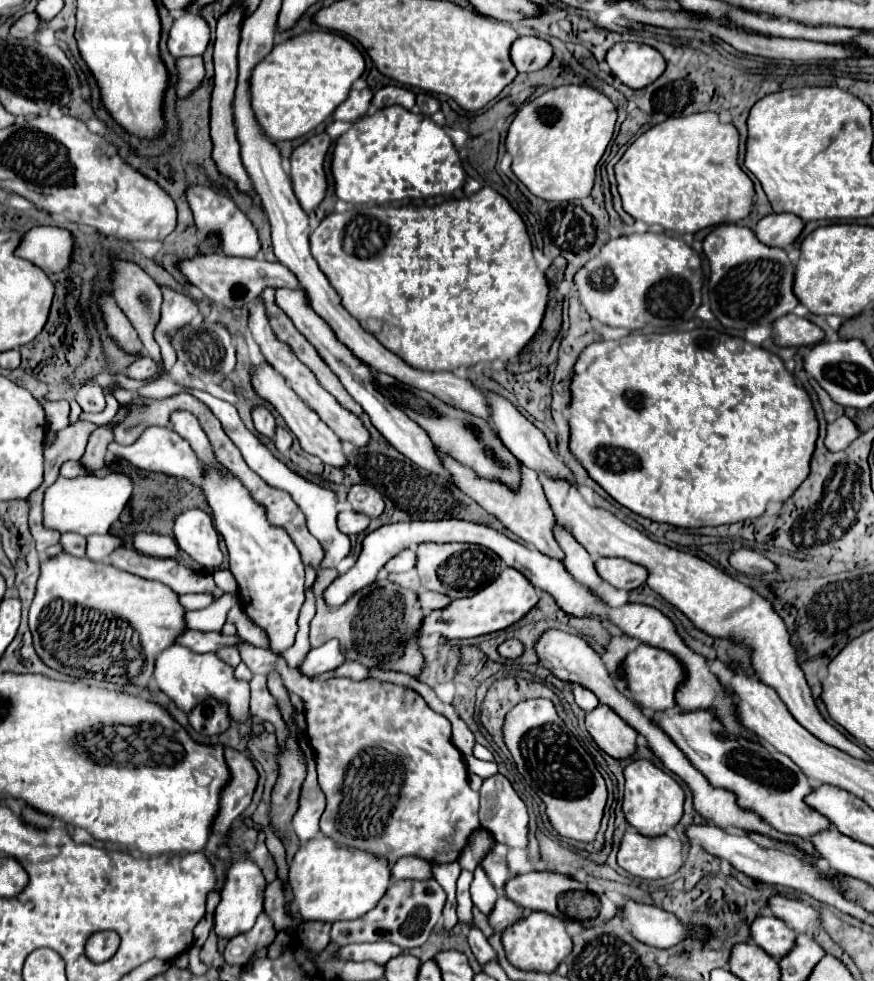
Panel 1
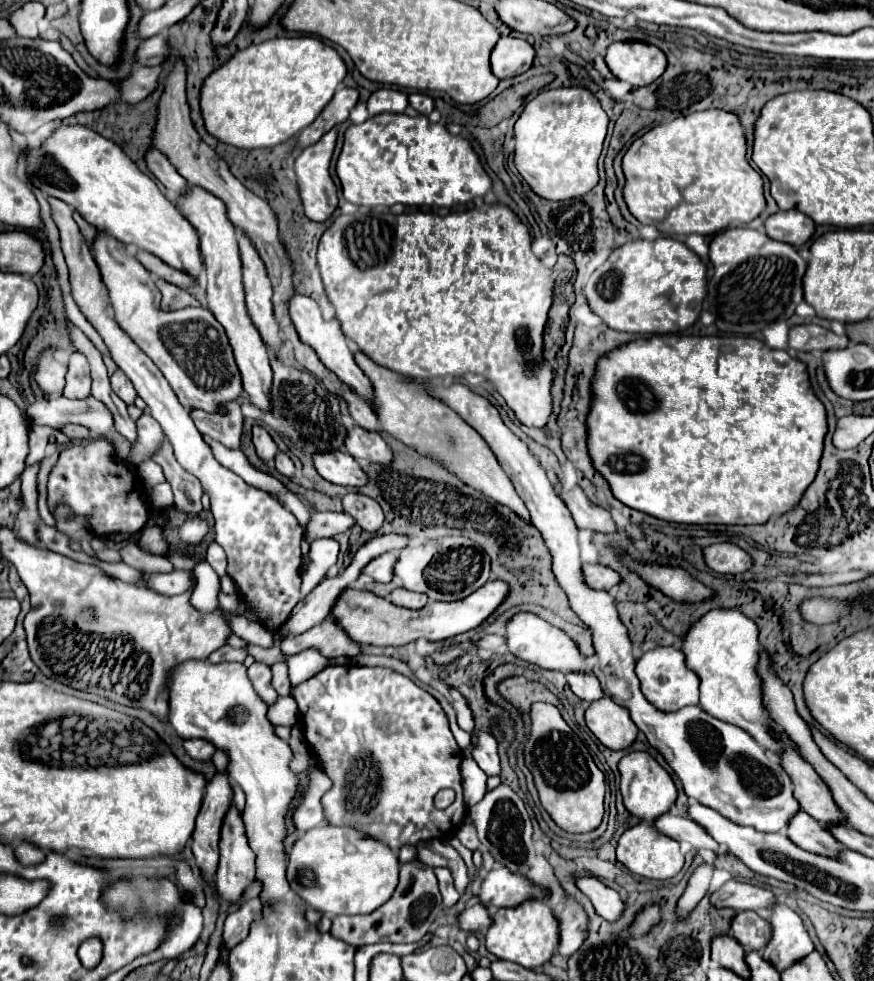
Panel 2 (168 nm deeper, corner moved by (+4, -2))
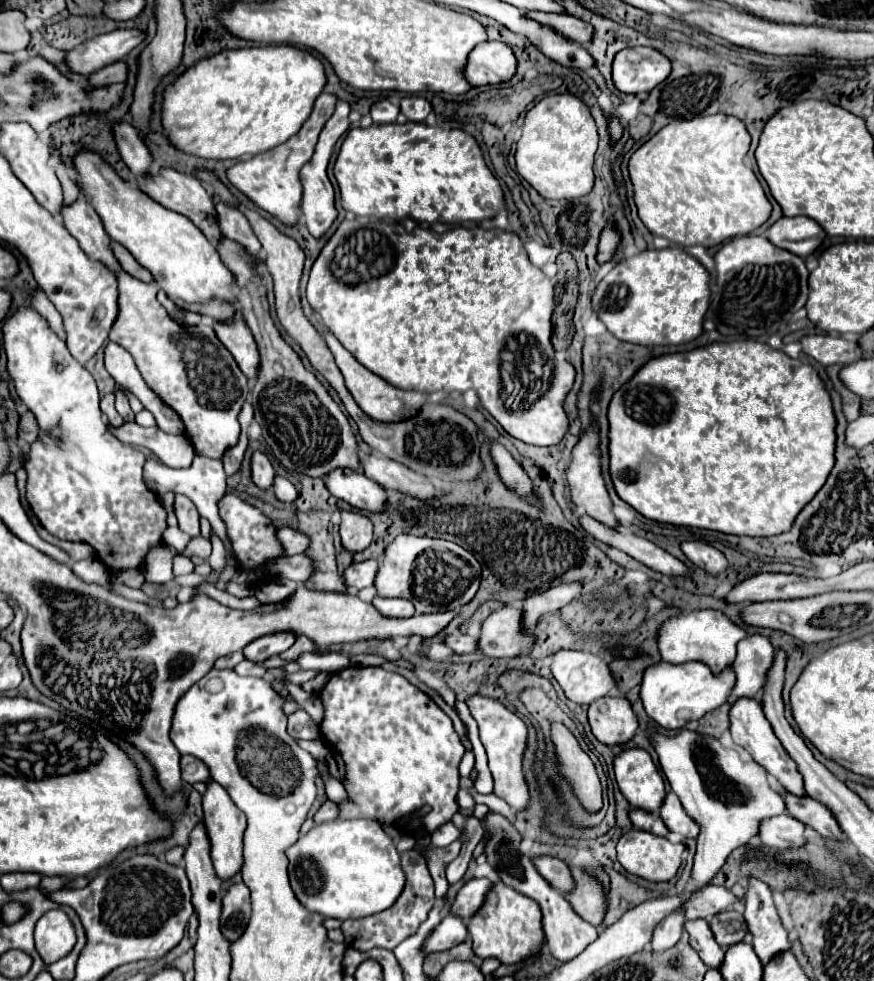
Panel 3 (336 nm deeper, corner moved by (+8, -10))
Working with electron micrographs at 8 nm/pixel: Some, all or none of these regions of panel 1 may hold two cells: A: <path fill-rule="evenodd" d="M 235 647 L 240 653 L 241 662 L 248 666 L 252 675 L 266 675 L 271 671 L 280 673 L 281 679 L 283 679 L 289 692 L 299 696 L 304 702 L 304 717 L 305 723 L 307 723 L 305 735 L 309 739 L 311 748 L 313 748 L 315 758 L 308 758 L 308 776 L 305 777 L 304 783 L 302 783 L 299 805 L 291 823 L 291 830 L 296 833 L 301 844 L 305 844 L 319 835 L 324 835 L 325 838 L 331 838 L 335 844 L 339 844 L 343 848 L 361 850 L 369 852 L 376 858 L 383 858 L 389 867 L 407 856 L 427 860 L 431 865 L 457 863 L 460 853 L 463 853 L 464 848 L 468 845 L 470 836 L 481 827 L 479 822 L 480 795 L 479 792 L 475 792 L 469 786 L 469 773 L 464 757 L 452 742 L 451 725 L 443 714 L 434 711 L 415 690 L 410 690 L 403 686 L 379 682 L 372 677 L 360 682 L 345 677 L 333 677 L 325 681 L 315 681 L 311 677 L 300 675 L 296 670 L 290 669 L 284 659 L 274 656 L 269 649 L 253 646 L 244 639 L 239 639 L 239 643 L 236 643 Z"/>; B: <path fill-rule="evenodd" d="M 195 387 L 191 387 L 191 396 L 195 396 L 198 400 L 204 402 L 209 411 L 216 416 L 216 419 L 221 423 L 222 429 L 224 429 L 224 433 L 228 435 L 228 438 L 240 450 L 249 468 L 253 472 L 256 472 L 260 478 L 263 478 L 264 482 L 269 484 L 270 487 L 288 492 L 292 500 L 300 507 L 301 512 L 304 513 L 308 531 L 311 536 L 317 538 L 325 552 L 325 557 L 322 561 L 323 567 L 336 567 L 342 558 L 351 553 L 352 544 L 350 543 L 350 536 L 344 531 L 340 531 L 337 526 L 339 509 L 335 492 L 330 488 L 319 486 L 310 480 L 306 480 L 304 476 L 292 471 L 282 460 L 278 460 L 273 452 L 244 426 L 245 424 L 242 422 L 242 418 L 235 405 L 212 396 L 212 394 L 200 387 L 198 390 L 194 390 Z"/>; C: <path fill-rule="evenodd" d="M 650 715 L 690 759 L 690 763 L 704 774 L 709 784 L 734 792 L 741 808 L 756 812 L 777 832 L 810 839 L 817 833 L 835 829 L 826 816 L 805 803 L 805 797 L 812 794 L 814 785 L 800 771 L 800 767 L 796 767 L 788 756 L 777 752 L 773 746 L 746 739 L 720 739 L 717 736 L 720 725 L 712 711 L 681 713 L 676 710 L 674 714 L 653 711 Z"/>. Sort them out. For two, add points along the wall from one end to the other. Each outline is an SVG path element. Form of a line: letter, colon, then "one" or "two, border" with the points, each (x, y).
A: two, border (315, 758), (316, 780), (325, 801), (323, 812), (318, 820), (318, 828), (321, 834)
B: one
C: one

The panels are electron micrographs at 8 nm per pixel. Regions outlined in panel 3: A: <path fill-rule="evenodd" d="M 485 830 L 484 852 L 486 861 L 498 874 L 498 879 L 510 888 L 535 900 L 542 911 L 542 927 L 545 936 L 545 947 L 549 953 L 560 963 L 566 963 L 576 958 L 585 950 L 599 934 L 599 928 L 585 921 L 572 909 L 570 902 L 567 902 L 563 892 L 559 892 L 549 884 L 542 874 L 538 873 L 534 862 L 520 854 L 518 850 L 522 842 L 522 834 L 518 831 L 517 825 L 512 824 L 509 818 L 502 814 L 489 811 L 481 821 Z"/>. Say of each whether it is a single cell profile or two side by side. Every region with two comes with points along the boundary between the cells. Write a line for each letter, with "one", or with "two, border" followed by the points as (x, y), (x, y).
A: one

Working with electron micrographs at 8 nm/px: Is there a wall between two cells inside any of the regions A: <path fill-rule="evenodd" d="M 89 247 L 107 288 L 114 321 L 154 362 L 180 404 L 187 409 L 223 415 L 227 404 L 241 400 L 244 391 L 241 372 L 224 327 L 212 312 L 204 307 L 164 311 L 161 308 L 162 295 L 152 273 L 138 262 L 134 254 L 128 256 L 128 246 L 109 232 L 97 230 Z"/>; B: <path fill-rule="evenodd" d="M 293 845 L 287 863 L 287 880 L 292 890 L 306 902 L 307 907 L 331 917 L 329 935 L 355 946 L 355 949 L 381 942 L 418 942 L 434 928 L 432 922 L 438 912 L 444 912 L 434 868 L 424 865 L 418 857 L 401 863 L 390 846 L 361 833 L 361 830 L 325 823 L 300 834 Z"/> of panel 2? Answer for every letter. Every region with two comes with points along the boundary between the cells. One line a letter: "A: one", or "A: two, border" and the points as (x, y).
A: one
B: two, border (401, 863), (395, 890), (382, 905), (370, 913), (344, 913), (331, 917)

